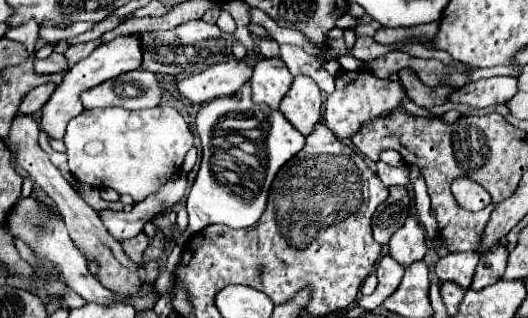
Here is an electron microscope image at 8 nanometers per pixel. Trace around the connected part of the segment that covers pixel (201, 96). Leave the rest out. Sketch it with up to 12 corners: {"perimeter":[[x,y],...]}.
{"perimeter":[[230,60],[176,84],[180,98],[206,104],[234,94],[252,68]]}

